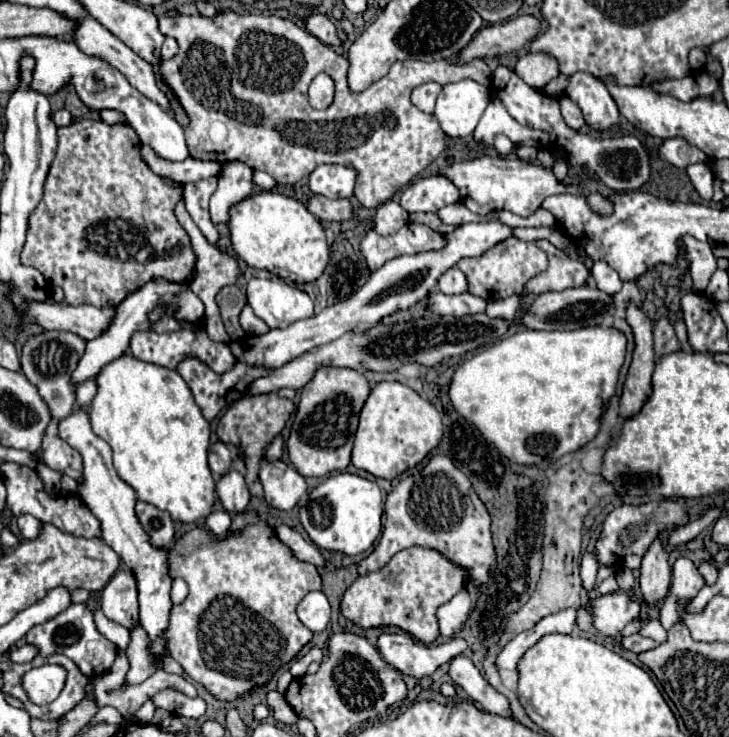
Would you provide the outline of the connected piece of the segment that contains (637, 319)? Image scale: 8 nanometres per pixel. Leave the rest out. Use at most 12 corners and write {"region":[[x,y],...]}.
{"region":[[634,301],[626,321],[634,351],[620,397],[632,417],[650,395],[654,373],[652,321]]}

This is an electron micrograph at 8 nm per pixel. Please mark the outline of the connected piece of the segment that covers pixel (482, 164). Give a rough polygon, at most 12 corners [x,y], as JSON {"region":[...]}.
{"region":[[518,157],[452,161],[442,175],[460,203],[486,215],[534,213],[578,193],[552,169]]}

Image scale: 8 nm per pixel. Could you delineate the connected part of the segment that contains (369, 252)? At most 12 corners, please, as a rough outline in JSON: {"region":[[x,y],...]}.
{"region":[[420,223],[394,235],[370,229],[360,251],[370,271],[388,259],[444,245],[444,235]]}

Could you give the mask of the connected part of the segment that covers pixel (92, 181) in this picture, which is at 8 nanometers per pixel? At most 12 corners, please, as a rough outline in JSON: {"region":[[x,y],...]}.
{"region":[[126,123],[58,129],[22,265],[68,305],[192,279]]}

